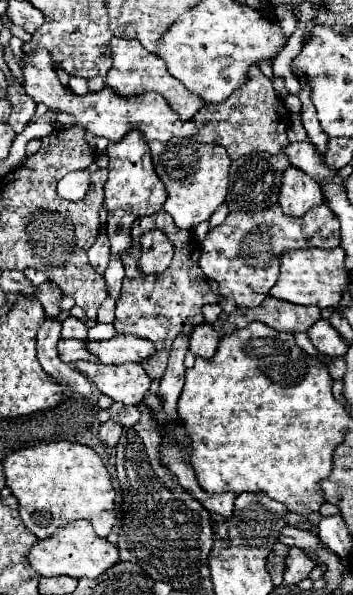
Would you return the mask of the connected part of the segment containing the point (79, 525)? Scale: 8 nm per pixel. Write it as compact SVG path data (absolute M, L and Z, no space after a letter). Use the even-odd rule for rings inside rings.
M75 520L75 522L69 522L67 526L59 528L53 536L35 542L27 556L27 562L43 578L61 576L61 574L71 576L71 578L83 578L83 576L97 578L107 568L111 568L113 564L119 562L119 550L117 550L117 546L99 538L87 520Z

